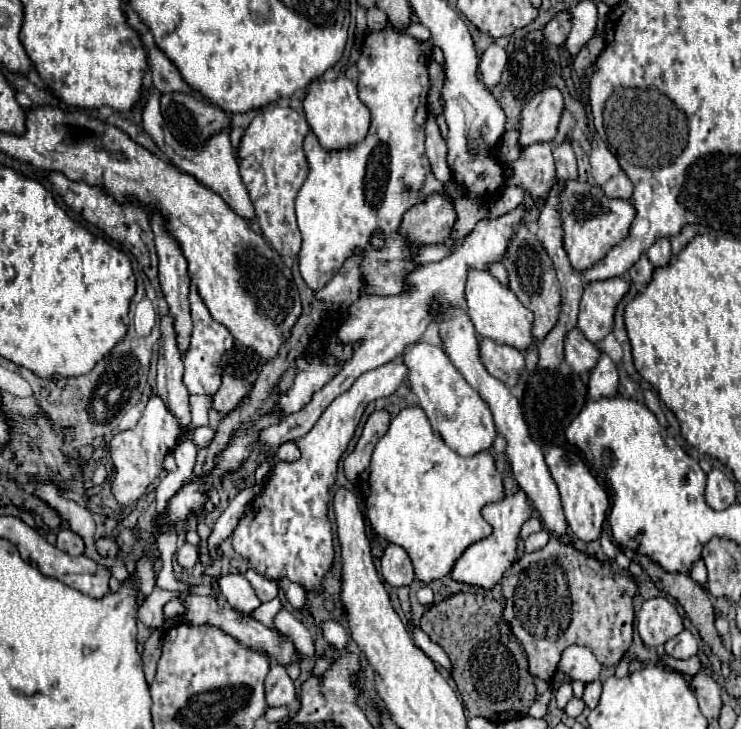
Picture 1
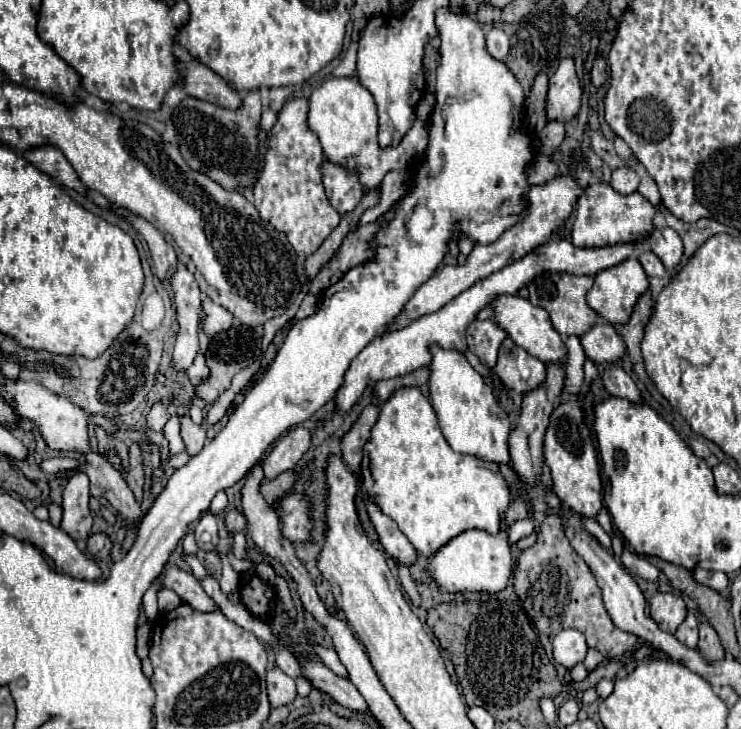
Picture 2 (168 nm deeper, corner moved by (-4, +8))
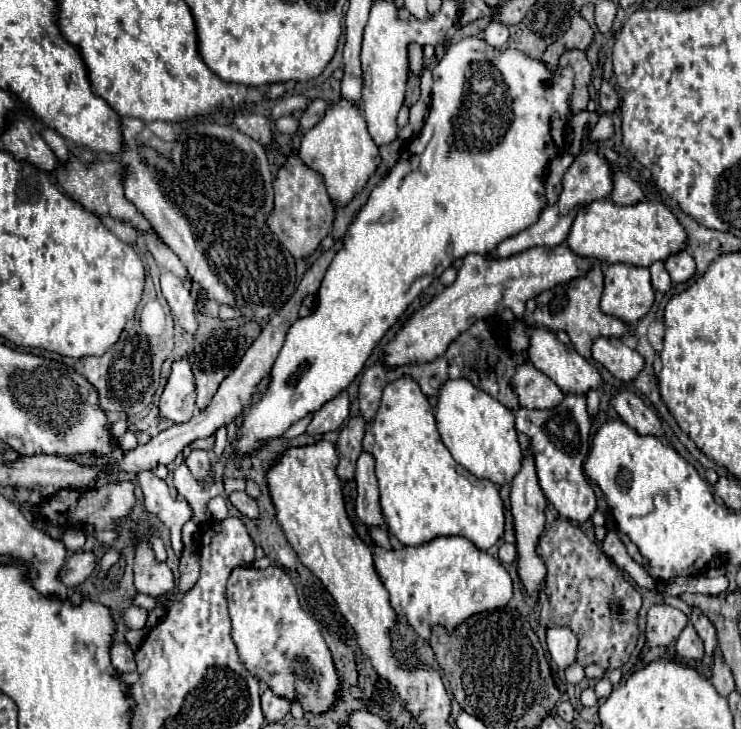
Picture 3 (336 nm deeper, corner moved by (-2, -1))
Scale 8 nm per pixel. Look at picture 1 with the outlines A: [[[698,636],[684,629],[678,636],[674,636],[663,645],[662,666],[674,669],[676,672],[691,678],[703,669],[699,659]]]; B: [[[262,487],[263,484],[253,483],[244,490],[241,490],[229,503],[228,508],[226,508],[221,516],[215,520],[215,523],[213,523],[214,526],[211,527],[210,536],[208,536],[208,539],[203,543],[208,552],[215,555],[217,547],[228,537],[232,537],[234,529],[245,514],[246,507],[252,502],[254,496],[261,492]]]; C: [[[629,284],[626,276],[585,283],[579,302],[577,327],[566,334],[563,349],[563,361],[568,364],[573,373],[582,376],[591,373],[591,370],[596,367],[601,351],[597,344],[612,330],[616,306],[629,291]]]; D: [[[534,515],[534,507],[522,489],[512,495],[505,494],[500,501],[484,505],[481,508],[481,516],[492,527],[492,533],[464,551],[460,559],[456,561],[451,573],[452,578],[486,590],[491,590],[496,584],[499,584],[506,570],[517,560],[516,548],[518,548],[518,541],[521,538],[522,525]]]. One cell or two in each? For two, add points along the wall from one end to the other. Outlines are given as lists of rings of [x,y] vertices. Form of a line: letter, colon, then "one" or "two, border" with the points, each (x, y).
A: two, border (663, 654), (678, 659), (687, 659), (692, 655), (698, 655)
B: one
C: two, border (577, 326), (577, 329), (596, 345)
D: one

